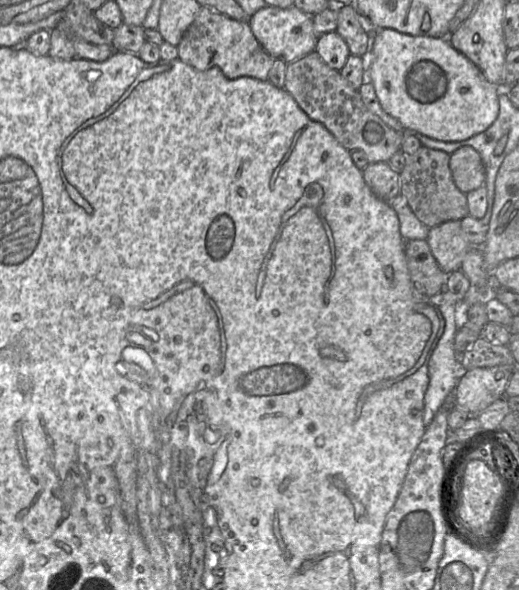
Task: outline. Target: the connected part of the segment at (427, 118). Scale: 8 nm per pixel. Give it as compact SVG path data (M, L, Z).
M377 29L370 50L361 57L367 58L366 79L373 84L383 110L399 120L405 131L459 142L485 131L498 117L502 86L490 83L471 60L451 45L448 37L412 36L394 29Z

